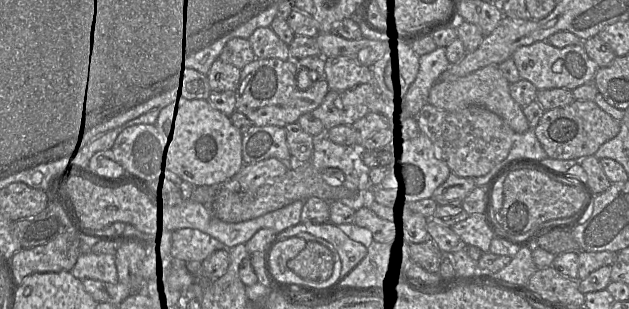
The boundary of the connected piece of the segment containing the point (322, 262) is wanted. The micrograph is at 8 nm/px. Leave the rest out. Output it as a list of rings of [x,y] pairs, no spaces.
[[[306,241],[305,247],[291,260],[288,268],[302,279],[322,282],[331,277],[334,259],[328,247],[318,241]]]

